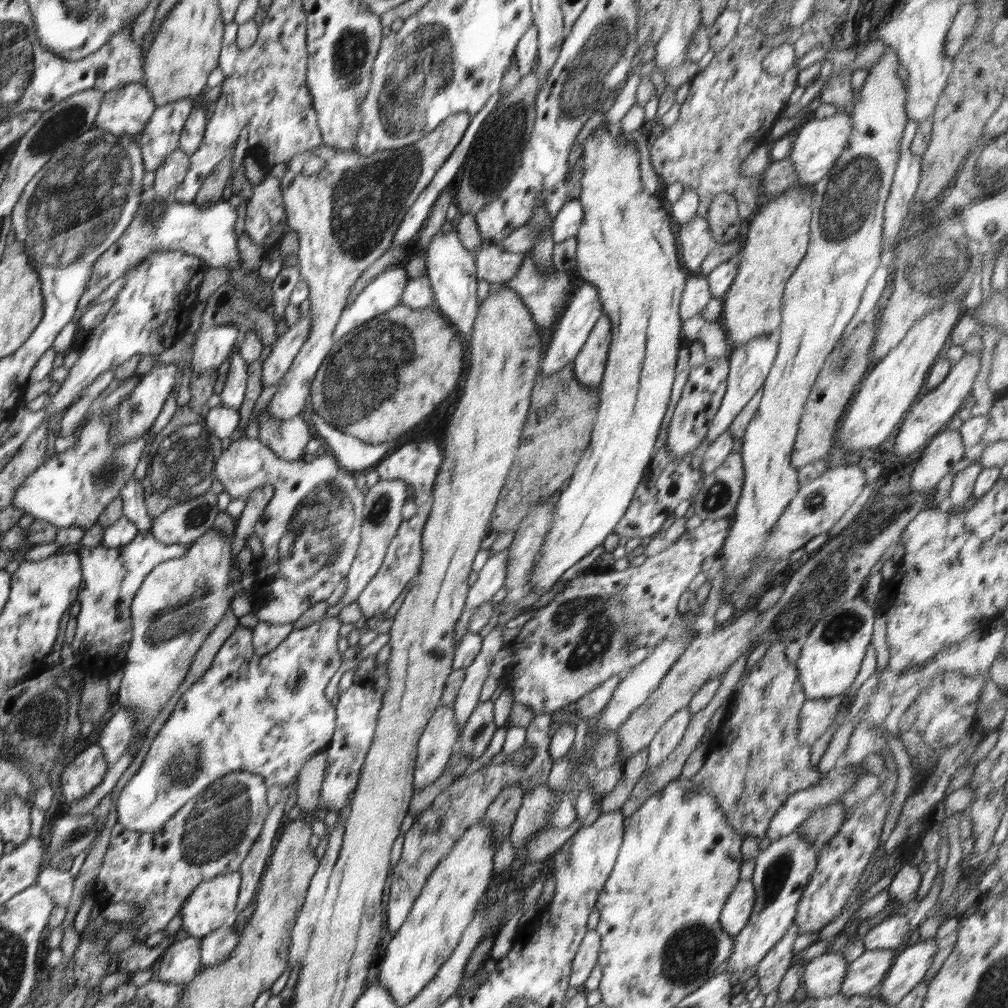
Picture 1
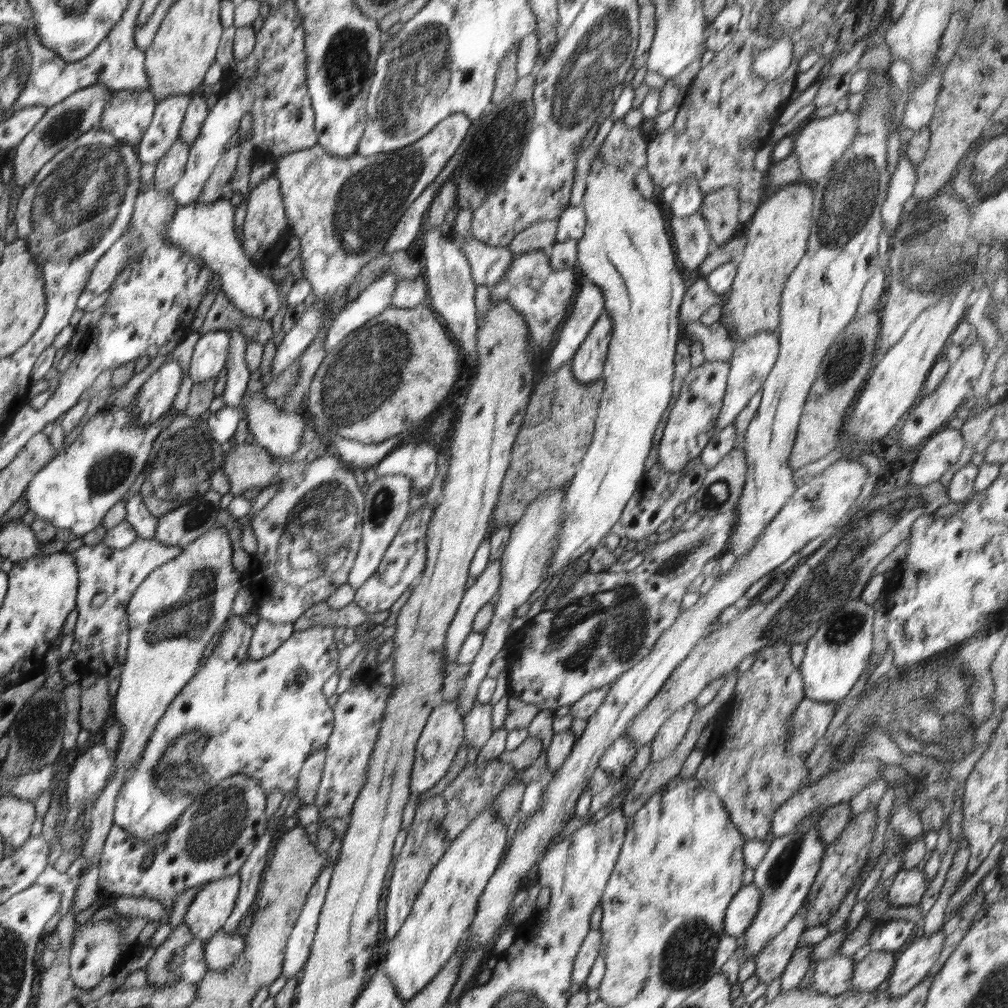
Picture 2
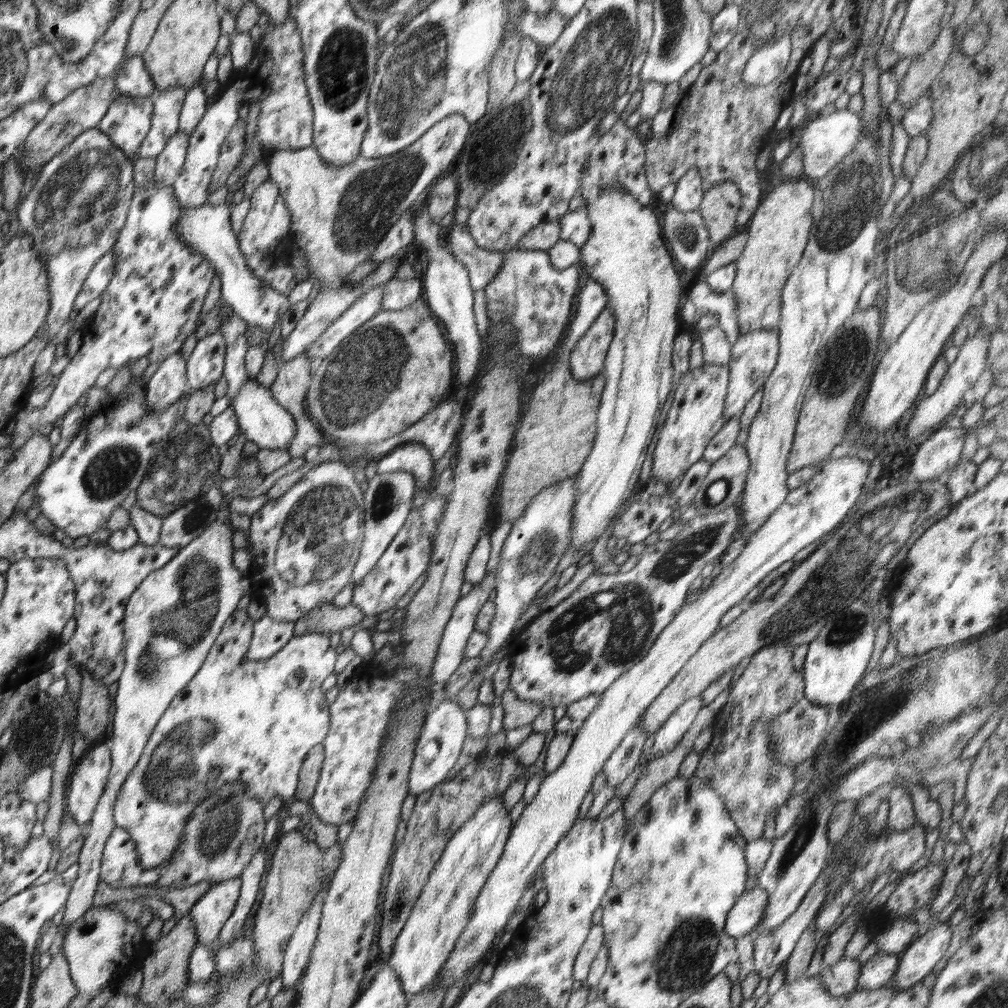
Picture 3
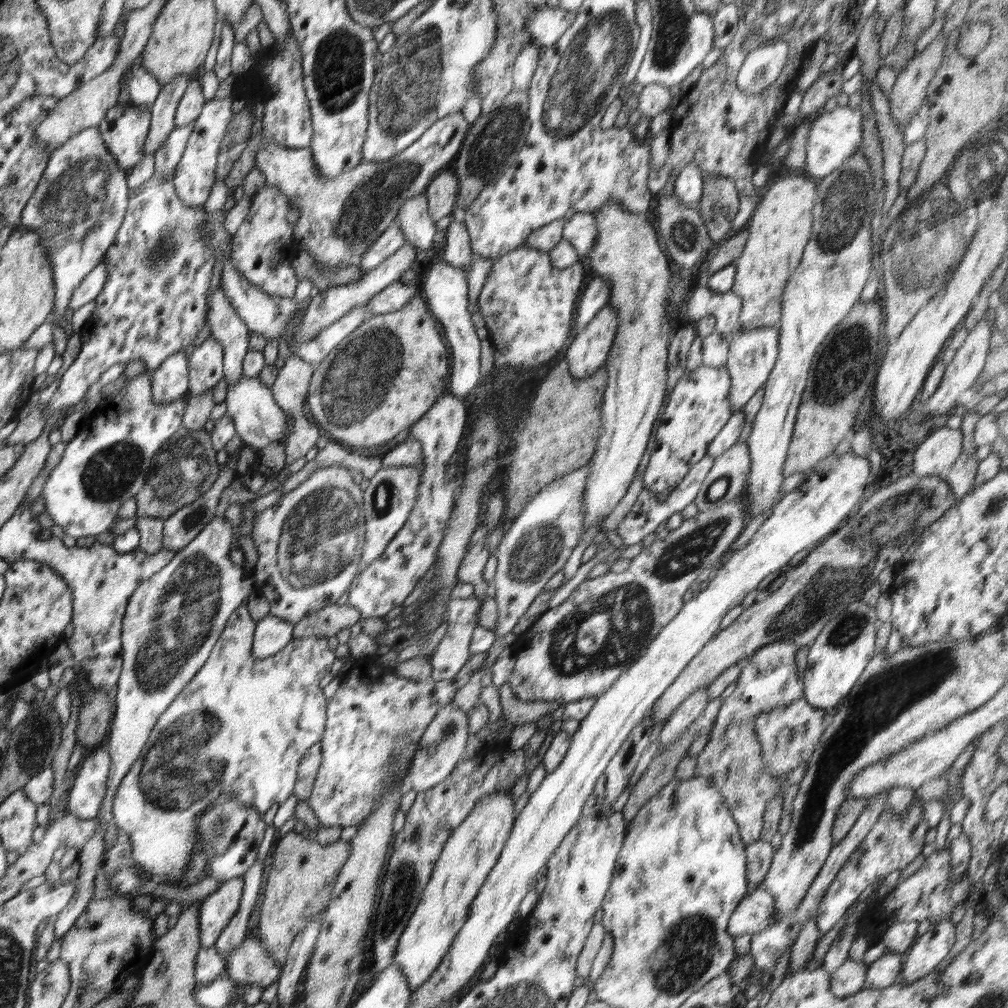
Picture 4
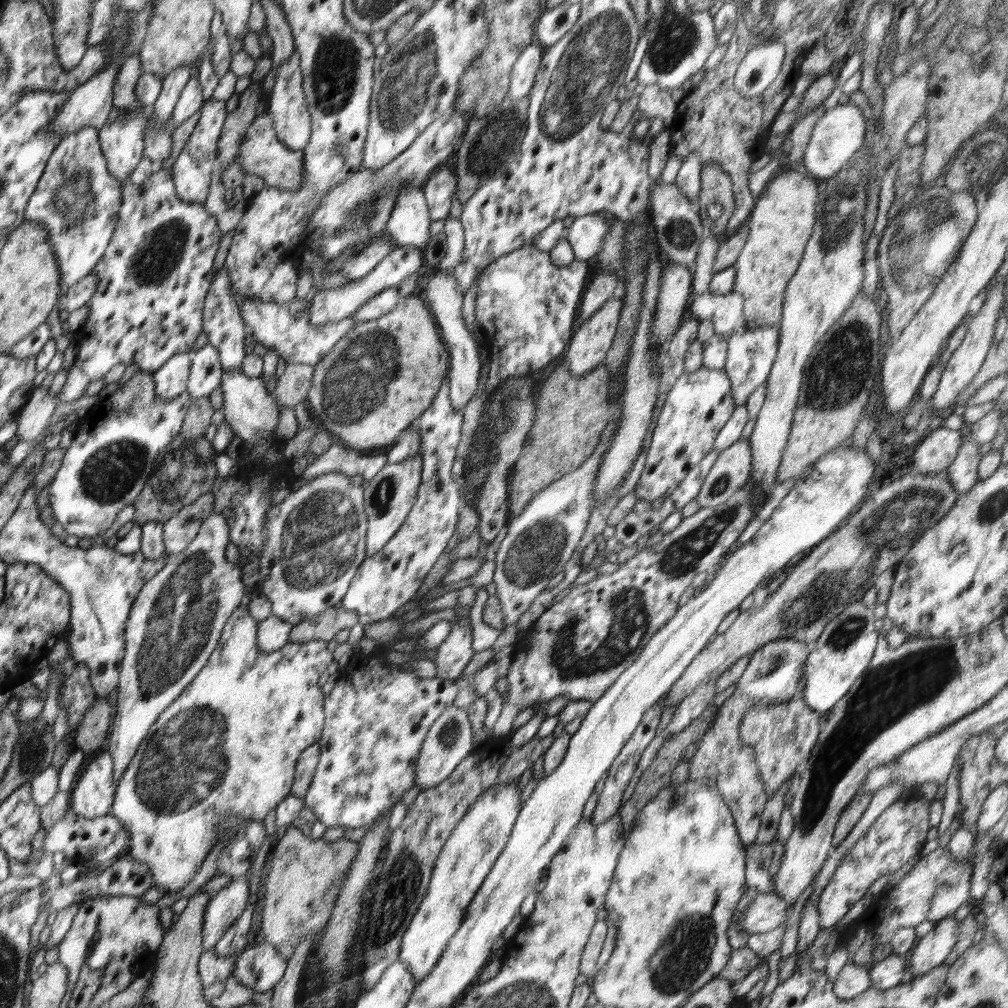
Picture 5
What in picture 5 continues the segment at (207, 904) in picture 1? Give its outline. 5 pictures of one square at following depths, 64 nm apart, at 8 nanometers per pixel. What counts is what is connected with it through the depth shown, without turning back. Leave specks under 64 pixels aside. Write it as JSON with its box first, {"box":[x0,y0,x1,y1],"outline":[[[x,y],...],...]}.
{"box":[202,877,249,949],"outline":[[[234,877],[228,886],[212,894],[203,920],[202,948],[213,949],[225,932],[240,918],[248,904],[249,886],[245,877]]]}

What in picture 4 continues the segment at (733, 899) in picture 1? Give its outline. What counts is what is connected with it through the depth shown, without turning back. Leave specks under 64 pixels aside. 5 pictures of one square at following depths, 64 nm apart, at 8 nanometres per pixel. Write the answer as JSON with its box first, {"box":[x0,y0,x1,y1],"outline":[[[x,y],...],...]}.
{"box":[727,887,775,937],"outline":[[[758,887],[750,896],[745,896],[729,918],[727,933],[731,937],[751,936],[768,928],[775,917],[773,896]]]}

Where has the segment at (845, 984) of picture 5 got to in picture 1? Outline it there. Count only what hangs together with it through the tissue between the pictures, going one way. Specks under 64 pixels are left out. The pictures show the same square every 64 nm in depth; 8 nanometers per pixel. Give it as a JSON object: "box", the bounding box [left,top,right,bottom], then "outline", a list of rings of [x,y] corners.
{"box":[801,952,848,999],"outline":[[[830,952],[806,963],[801,982],[807,996],[819,999],[838,993],[848,967],[842,952]]]}

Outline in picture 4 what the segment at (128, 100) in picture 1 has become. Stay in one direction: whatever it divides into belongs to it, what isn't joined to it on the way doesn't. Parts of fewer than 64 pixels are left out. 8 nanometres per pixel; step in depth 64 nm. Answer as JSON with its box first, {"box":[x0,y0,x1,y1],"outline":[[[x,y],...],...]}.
{"box":[97,99,151,171],"outline":[[[119,99],[114,107],[108,110],[106,117],[100,122],[97,127],[105,138],[110,152],[118,158],[119,168],[121,171],[130,171],[143,158],[144,144],[149,134],[151,124],[151,107],[140,106],[132,102],[126,102]]]}

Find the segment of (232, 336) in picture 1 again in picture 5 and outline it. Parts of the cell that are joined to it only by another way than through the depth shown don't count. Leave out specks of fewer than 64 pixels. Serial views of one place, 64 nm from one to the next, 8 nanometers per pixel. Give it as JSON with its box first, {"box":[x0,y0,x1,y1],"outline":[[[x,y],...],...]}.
{"box":[185,342,224,399],"outline":[[[207,342],[191,355],[189,380],[185,392],[193,399],[209,396],[216,387],[221,385],[224,372],[219,363],[217,348]]]}

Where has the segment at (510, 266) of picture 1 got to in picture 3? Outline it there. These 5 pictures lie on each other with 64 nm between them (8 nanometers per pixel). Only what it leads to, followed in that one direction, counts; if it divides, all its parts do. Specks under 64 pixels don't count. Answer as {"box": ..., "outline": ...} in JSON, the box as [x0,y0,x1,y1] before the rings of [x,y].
{"box":[447,224,506,292],"outline":[[[454,224],[449,230],[447,244],[457,261],[468,269],[471,289],[476,292],[496,276],[506,254],[476,247],[476,242],[468,231],[467,227]]]}

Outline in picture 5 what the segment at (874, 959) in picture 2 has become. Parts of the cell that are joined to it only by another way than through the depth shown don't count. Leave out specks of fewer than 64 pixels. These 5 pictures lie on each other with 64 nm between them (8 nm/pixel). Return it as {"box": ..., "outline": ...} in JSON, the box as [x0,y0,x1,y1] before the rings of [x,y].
{"box":[870,953,908,991],"outline":[[[891,953],[882,961],[874,962],[870,967],[871,986],[883,991],[894,988],[902,982],[902,975],[908,967],[908,958]]]}

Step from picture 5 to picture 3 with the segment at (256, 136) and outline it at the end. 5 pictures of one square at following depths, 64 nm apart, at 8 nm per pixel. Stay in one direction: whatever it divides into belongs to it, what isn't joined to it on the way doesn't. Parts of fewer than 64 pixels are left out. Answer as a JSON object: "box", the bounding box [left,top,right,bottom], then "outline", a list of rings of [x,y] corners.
{"box":[262,113,471,289],"outline":[[[460,113],[452,114],[426,130],[418,141],[398,153],[378,158],[357,156],[350,165],[332,167],[324,163],[314,146],[300,150],[278,150],[262,154],[268,164],[268,183],[275,186],[276,194],[283,198],[291,220],[294,243],[308,259],[310,280],[322,289],[337,289],[345,283],[342,276],[350,274],[362,262],[369,260],[376,246],[386,238],[388,229],[410,208],[425,189],[430,188],[458,157],[469,138],[471,125]]]}

